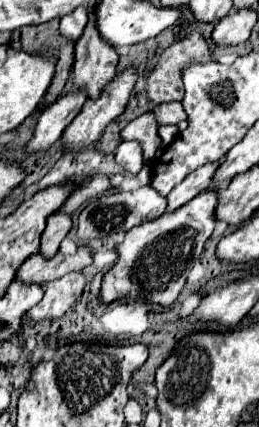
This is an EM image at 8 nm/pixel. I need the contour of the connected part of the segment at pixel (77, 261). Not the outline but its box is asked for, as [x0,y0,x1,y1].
[16,244,92,282]

